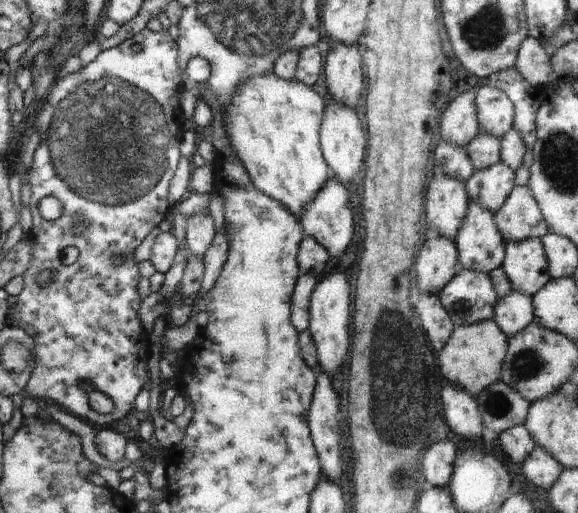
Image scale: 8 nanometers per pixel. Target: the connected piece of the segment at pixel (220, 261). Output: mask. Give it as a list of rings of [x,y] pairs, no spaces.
[[[215,233],[213,241],[209,244],[208,250],[203,258],[204,274],[201,282],[201,290],[198,292],[197,303],[201,304],[202,298],[214,286],[216,279],[222,272],[224,263],[229,251],[229,238],[225,233]]]

